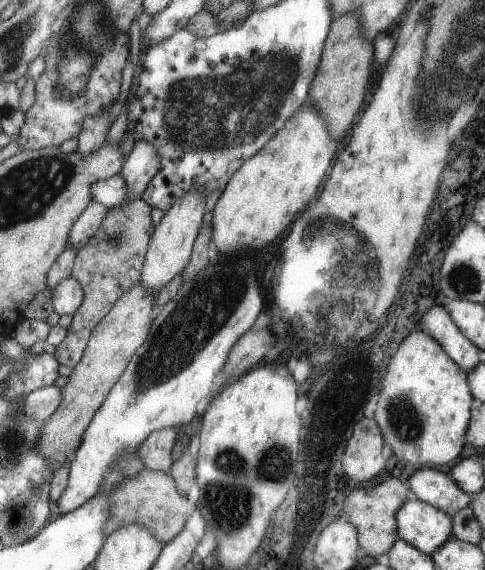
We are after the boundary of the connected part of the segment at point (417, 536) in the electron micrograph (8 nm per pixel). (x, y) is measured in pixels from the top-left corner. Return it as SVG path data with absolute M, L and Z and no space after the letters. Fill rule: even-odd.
M413 496L396 511L399 539L427 554L436 552L453 536L452 525L451 515Z

